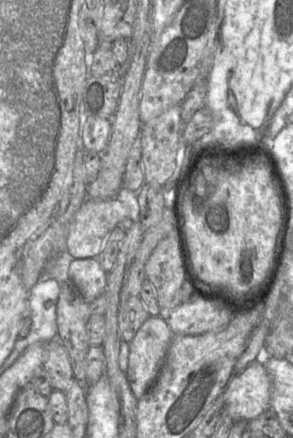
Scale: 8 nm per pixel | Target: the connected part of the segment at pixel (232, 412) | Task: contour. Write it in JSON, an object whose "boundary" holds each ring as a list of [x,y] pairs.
{"boundary":[[[264,360],[234,374],[223,392],[224,410],[232,421],[250,421],[270,409],[271,377]]]}

